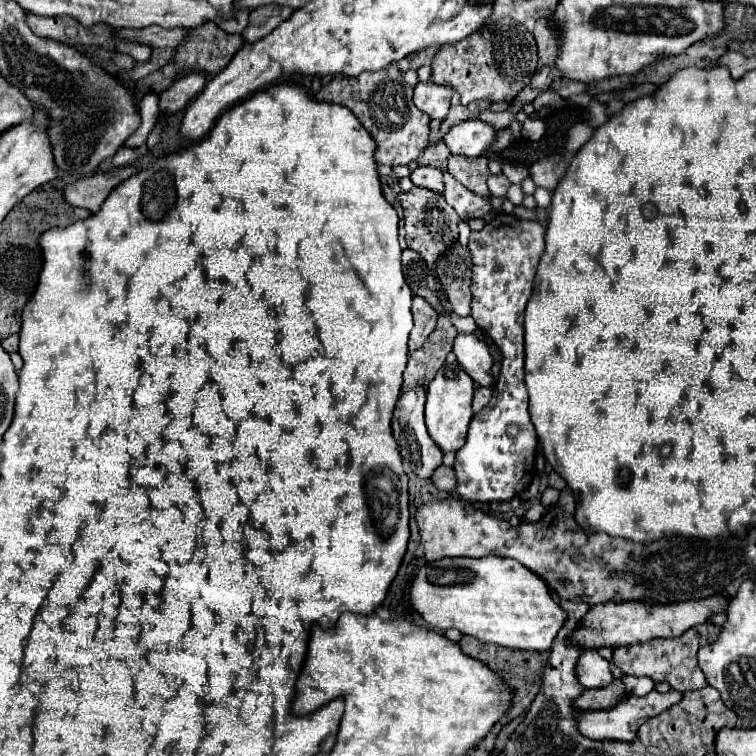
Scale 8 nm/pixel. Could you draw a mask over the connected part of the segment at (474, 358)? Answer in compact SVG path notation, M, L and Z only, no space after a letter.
M460 333L454 341L454 355L460 365L464 365L466 373L480 385L480 387L492 387L494 379L490 375L492 369L492 357L488 353L488 347L484 341L476 339L474 335Z

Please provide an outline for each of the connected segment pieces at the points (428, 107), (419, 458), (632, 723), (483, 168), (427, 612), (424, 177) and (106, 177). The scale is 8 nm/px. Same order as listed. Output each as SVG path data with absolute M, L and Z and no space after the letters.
M418 81L414 87L414 105L428 113L432 119L444 119L450 109L450 97L454 89L448 85L438 85L434 81Z
M418 385L408 389L398 399L398 421L402 425L400 455L404 459L404 471L416 471L418 477L430 479L430 473L442 465L442 449L430 439L424 425L426 387Z
M656 689L650 691L648 695L644 697L634 697L634 695L626 695L616 707L612 709L602 709L602 711L578 711L574 715L574 721L578 725L578 731L584 735L584 737L590 737L590 739L618 739L618 741L632 741L638 733L638 727L648 721L650 717L670 709L670 705L678 703L682 699L682 693L678 691L668 691L668 693L658 693Z
M450 155L446 169L456 181L460 181L470 191L474 191L482 197L490 197L490 191L486 189L488 161L484 155L474 157L474 159L466 159L462 155Z
M482 557L482 559L438 559L438 561L420 561L416 577L410 587L410 605L412 609L434 629L458 629L464 635L472 635L482 643L494 643L508 649L526 649L526 651L548 651L556 639L560 627L566 621L566 613L550 597L546 583L522 567L514 559L502 557Z
M418 167L412 171L410 175L412 183L416 187L424 187L424 189L430 189L434 193L444 193L444 179L442 179L442 169L436 169L436 167Z
M120 167L120 169L110 169L110 171L96 171L92 177L84 177L78 181L68 183L62 187L64 199L74 205L74 207L84 207L88 211L98 211L108 193L122 183L122 179L128 179L134 175L134 167Z

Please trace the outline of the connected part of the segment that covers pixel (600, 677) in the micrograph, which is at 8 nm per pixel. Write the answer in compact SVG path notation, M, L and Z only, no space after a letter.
M584 651L576 663L576 677L584 689L606 687L612 681L610 663L598 655L598 651Z

